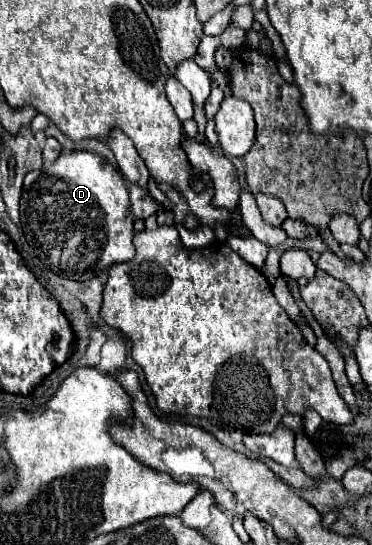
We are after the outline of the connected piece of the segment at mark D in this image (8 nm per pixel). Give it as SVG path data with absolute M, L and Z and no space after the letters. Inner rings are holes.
M92 152L60 154L54 164L32 170L24 178L20 220L26 242L54 274L86 282L112 264L134 258L132 208L124 176Z

